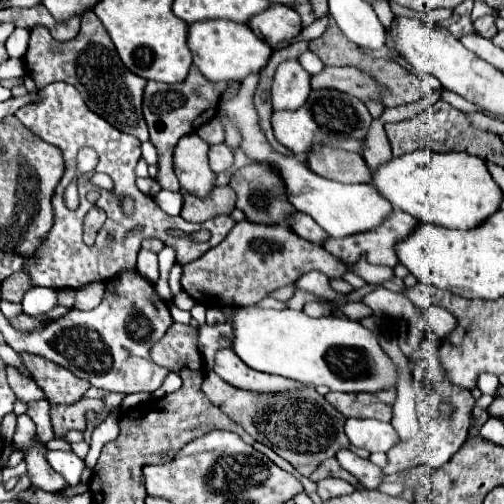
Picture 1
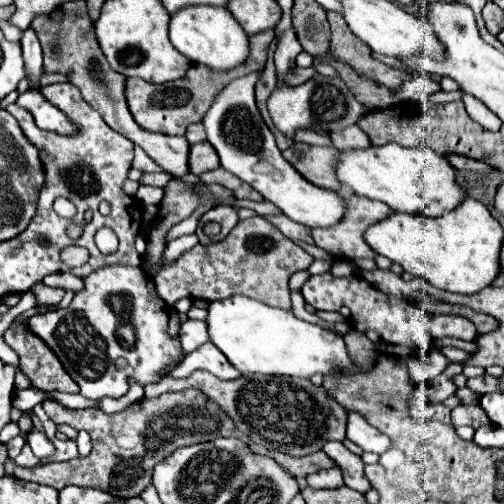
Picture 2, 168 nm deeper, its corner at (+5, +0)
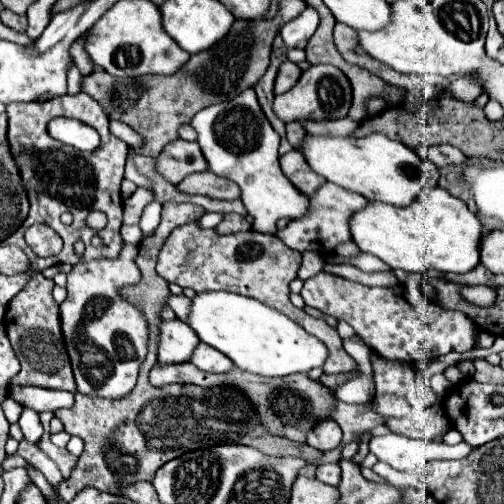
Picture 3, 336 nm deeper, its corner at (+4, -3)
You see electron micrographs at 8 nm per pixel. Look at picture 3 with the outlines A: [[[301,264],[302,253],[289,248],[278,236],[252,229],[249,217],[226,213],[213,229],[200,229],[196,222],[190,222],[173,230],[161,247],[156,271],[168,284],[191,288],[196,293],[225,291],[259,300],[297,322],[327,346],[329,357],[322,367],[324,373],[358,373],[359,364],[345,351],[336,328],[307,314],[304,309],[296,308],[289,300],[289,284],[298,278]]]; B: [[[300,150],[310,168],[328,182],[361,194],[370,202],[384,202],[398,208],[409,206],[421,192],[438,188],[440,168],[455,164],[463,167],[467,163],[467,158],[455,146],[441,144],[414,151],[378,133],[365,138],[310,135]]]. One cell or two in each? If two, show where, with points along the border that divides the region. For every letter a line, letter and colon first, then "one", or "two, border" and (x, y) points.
A: two, border (212, 229), (220, 234), (251, 229)
B: two, border (415, 152), (427, 160), (439, 168)

